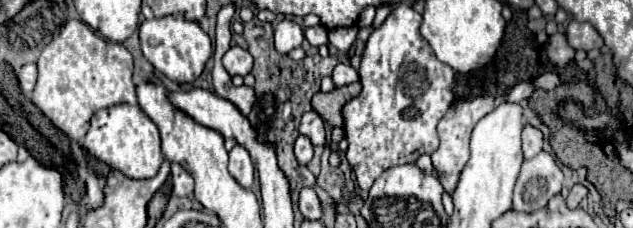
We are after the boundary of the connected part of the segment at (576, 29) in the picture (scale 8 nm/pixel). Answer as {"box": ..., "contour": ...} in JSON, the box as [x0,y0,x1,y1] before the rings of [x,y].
{"box":[566,19,604,51],"contour":[[[572,19],[570,25],[566,27],[566,37],[568,37],[570,47],[574,47],[574,49],[590,51],[594,47],[602,47],[604,45],[600,33],[590,23],[580,23],[576,19]]]}

